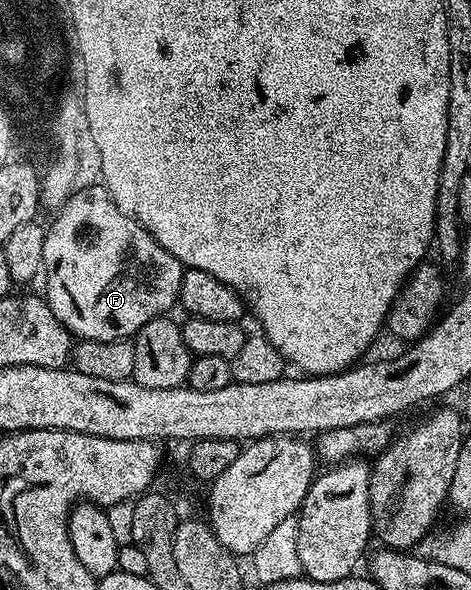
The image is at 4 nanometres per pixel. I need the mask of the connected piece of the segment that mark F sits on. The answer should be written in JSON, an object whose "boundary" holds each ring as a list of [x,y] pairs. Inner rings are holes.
{"boundary":[[[96,185],[72,194],[46,228],[45,253],[42,274],[47,275],[47,304],[53,309],[57,321],[61,321],[72,336],[80,340],[117,341],[131,339],[141,325],[166,316],[167,311],[179,302],[183,263],[173,257],[135,219],[129,218],[111,200],[106,187]]]}

